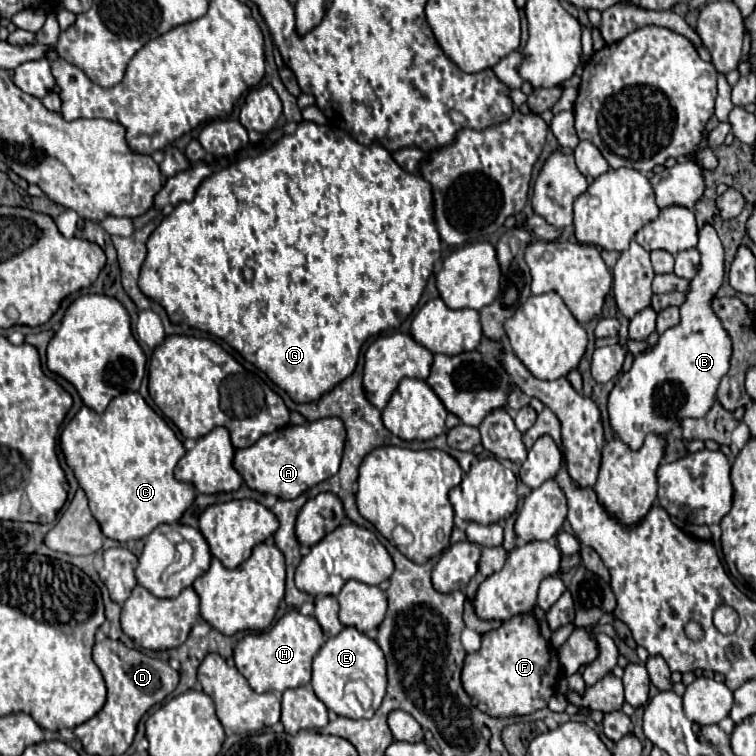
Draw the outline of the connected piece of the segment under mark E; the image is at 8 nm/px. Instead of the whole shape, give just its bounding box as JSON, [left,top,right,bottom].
[312,627,386,719]

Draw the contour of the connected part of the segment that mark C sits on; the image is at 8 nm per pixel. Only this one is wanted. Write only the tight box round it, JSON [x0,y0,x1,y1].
[60,393,196,541]

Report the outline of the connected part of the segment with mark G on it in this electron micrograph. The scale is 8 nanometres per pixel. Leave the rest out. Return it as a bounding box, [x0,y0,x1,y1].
[140,121,440,403]

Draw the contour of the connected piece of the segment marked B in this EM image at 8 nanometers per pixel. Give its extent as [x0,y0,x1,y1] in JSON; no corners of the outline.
[608,225,730,449]

